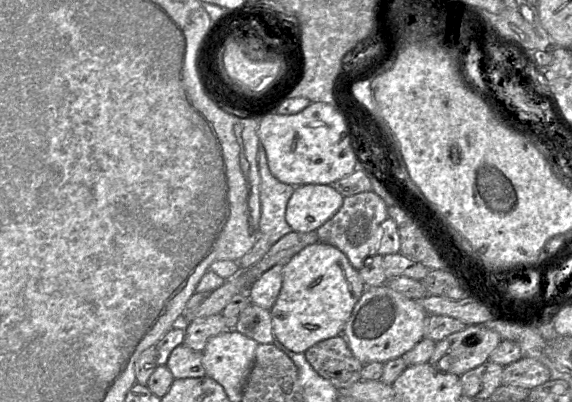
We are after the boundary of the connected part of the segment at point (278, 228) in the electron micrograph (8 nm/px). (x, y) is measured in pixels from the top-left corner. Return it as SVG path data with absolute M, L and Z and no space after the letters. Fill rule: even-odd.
M259 140L258 148L258 168L260 173L260 203L261 203L261 217L259 222L260 236L266 237L271 244L276 243L284 235L291 230L286 222L285 212L287 203L292 196L296 187L290 184L279 181L270 171L265 148L261 145Z

